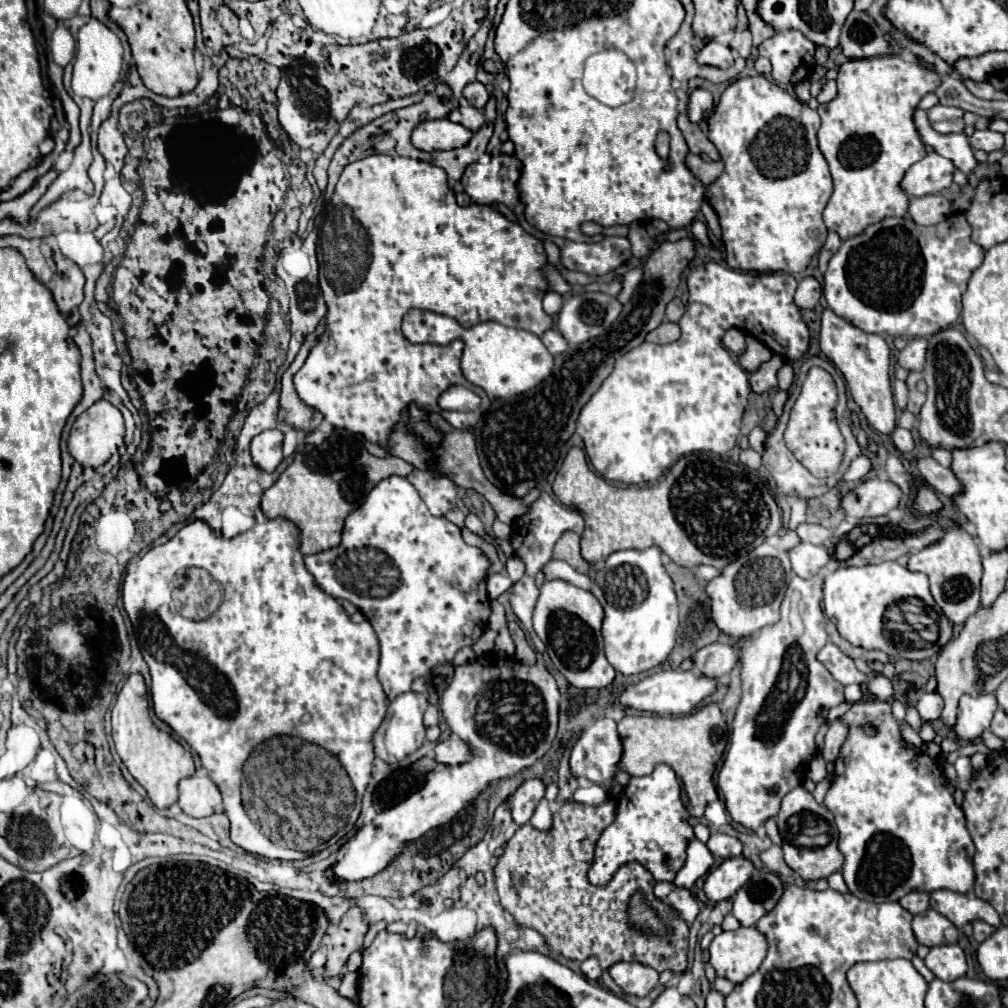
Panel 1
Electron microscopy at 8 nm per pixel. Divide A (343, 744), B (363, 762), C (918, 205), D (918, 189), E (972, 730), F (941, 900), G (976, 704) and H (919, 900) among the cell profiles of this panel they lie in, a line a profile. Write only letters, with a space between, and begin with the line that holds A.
A B
C
D
E G
F
H

